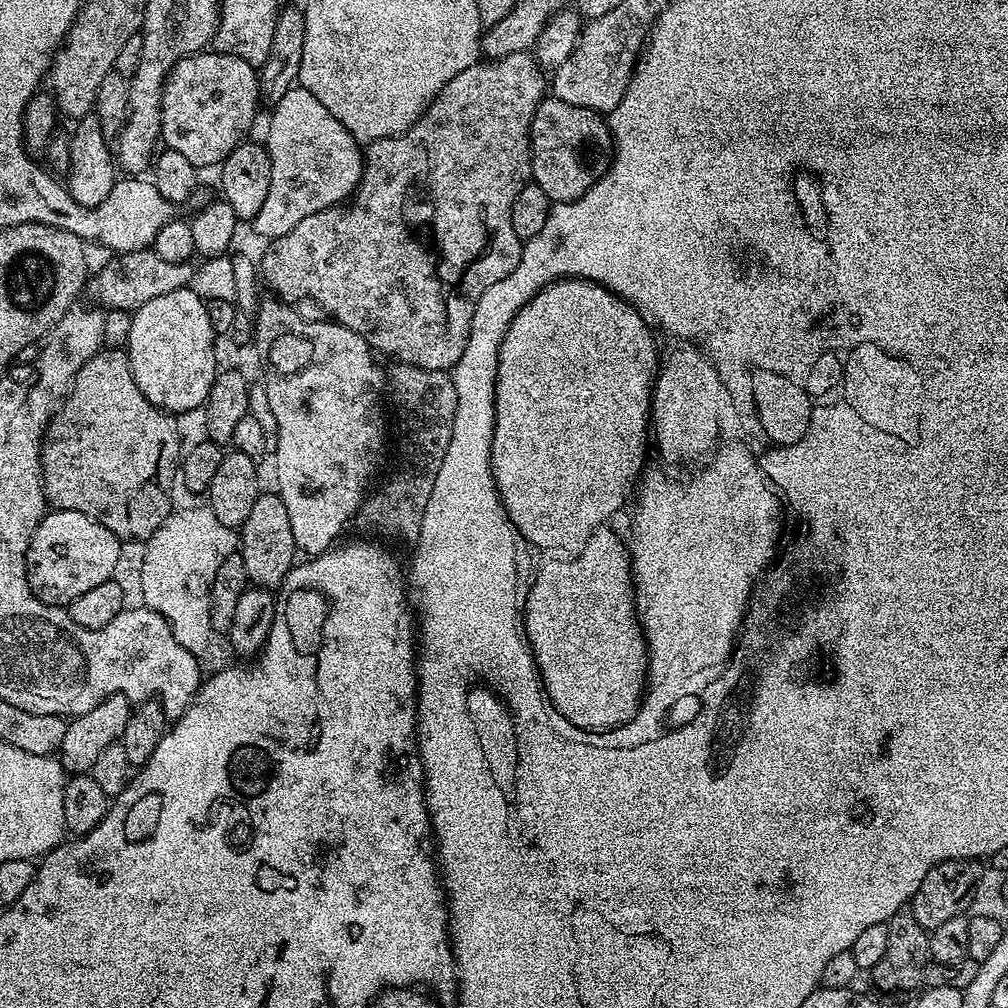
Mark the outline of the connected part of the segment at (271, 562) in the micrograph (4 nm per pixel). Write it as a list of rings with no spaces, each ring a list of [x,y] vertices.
[[[261,491],[260,497],[250,509],[246,522],[238,529],[238,554],[246,566],[249,581],[257,588],[276,590],[281,587],[286,574],[298,560],[294,533],[290,530],[290,514],[286,514],[286,502],[275,491]]]

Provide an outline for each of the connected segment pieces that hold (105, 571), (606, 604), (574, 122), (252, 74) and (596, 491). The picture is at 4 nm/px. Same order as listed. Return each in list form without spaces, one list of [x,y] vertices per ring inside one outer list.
[[[70,510],[49,511],[34,530],[24,555],[30,590],[43,604],[72,604],[74,598],[86,594],[86,590],[102,586],[102,582],[117,575],[120,547],[122,541],[119,536],[86,514]]]
[[[596,536],[592,552],[584,554],[586,558],[594,558],[594,570],[586,578],[558,578],[552,570],[550,574],[535,573],[522,605],[522,627],[553,706],[575,728],[607,730],[619,728],[641,711],[648,679],[648,642],[640,629],[639,618],[631,609],[627,561],[615,536]]]
[[[555,98],[540,101],[532,119],[532,180],[553,202],[561,204],[582,198],[605,176],[614,159],[612,129],[601,113],[570,106]]]
[[[205,50],[195,52],[192,56],[183,56],[172,67],[167,80],[164,81],[162,94],[162,126],[160,134],[167,147],[178,150],[198,170],[204,170],[211,164],[223,165],[224,159],[245,139],[256,120],[256,107],[262,104],[260,95],[260,77],[257,69],[234,54]]]
[[[574,274],[571,278],[557,280],[555,284],[547,284],[540,289],[537,296],[526,302],[526,306],[522,306],[522,310],[518,310],[514,322],[510,322],[510,330],[506,330],[506,338],[502,338],[498,354],[492,477],[496,479],[496,489],[500,491],[500,498],[504,502],[510,522],[533,549],[552,550],[557,544],[568,546],[572,542],[587,539],[588,532],[592,532],[592,528],[596,528],[596,524],[600,524],[600,520],[604,520],[604,516],[608,516],[612,508],[619,511],[616,504],[623,506],[630,496],[642,472],[640,463],[644,460],[644,439],[648,440],[650,436],[654,381],[658,374],[663,373],[668,347],[672,345],[672,334],[668,334],[669,330],[666,319],[643,309],[640,303],[631,301],[629,296],[619,292],[618,286],[604,284],[602,278],[594,280],[582,274]]]

